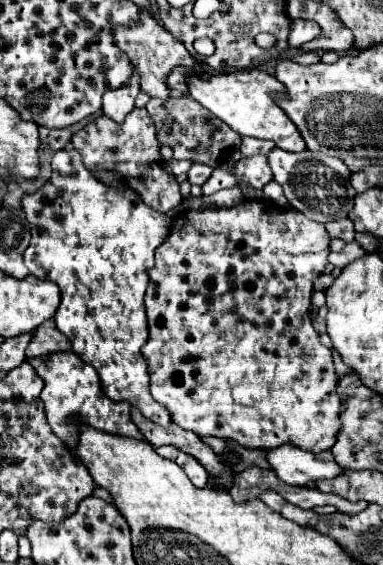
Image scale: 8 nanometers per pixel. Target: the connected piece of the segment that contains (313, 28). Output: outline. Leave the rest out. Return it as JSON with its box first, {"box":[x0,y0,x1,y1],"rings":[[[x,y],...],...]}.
{"box":[288,20,320,48],"rings":[[[292,20],[292,30],[288,37],[288,44],[292,48],[302,46],[304,42],[310,42],[314,38],[320,36],[320,26],[316,22],[308,22],[308,20]]]}

